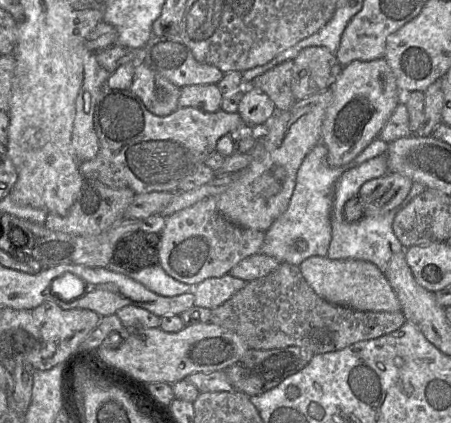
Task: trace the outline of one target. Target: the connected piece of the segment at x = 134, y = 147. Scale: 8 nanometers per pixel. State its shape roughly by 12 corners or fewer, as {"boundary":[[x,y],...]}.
{"boundary":[[104,86],[85,180],[179,191],[242,126],[236,113],[159,117]]}

